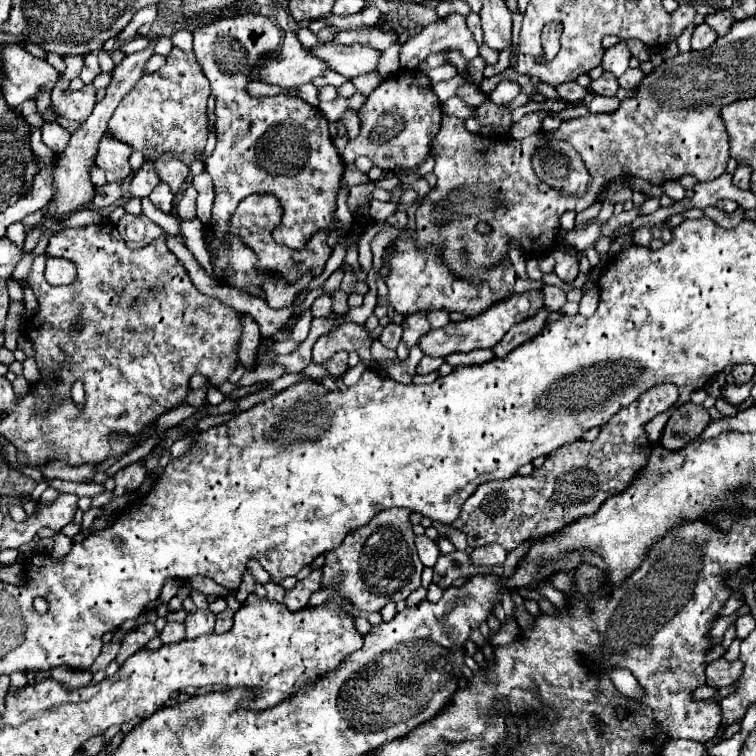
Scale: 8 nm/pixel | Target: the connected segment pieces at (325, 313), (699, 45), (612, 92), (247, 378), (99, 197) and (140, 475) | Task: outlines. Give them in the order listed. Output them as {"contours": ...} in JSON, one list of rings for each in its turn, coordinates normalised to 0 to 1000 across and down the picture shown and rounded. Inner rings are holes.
{"contours":[[[[435,390],[422,392],[413,402],[410,407],[413,418],[434,419],[439,414],[439,394]]],[[[926,32],[926,34],[921,34],[918,48],[915,48],[915,66],[931,66],[931,63],[942,61],[947,50],[950,48],[947,48],[944,37],[937,37],[937,32]]],[[[799,95],[791,106],[786,106],[780,111],[780,119],[794,127],[815,127],[817,106],[815,106],[815,101],[810,101],[810,95]]],[[[341,484],[336,492],[325,492],[320,497],[320,503],[315,505],[317,511],[331,511],[336,505],[362,505],[365,500],[370,500],[376,495],[376,484]]],[[[138,243],[132,249],[127,249],[127,262],[124,270],[135,278],[140,272],[146,272],[148,267],[153,267],[161,259],[161,243]]],[[[180,611],[175,616],[167,616],[161,622],[153,624],[151,635],[153,635],[153,646],[151,646],[151,656],[164,656],[169,651],[180,651],[185,646],[185,640],[193,632],[193,616]]]]}

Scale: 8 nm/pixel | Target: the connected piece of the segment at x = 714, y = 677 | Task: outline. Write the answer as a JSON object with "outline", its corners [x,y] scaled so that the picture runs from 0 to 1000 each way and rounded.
{"outline":[[[944,873],[942,878],[934,881],[934,907],[942,910],[955,910],[966,907],[976,899],[981,886],[981,876],[960,876],[960,873]]]}

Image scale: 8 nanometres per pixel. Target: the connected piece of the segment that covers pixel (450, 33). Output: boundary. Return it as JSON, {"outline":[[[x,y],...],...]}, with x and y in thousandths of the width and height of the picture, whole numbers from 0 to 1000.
{"outline":[[[595,19],[563,34],[553,48],[540,50],[529,63],[529,85],[532,90],[550,90],[569,71],[587,63],[608,66],[616,79],[632,74],[632,58],[618,36],[615,22]]]}

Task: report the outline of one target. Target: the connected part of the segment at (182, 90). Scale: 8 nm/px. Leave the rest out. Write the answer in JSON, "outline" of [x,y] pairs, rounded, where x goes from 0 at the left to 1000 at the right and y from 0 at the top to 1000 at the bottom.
{"outline":[[[230,61],[220,74],[220,87],[201,98],[190,98],[175,122],[156,138],[143,161],[143,180],[175,193],[196,212],[206,212],[214,204],[262,206],[275,188],[275,130],[275,103],[267,98],[257,69],[246,71]]]}

